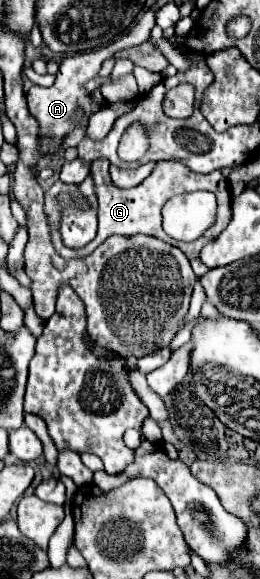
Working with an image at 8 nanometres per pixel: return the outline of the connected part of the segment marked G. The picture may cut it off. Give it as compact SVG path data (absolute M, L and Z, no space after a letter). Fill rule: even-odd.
M94 160L92 162L92 178L94 178L94 192L96 192L96 198L98 198L98 234L96 238L84 246L82 250L72 250L72 248L66 248L62 244L62 239L59 233L59 224L61 220L61 205L58 201L58 196L62 192L72 192L76 196L76 206L78 208L86 208L86 202L82 200L80 192L78 192L78 186L74 184L66 184L61 180L54 182L54 186L50 190L46 190L44 194L44 212L46 212L46 218L48 218L48 224L50 224L50 236L52 236L52 244L56 248L56 252L62 256L62 258L84 258L88 254L92 254L108 236L114 236L114 234L120 234L120 236L134 236L134 234L146 234L146 236L154 236L154 238L160 238L176 248L180 248L190 260L198 258L200 256L200 250L206 242L210 242L212 238L216 238L230 222L230 216L232 216L232 196L228 192L228 182L226 178L220 174L220 170L216 172L210 172L210 174L196 174L192 170L188 170L188 166L184 166L182 162L176 162L176 160L168 160L168 162L160 162L156 164L156 168L152 170L152 174L142 182L138 184L136 188L130 188L130 190L122 190L122 188L116 188L110 180L110 174L108 174L108 166L110 162L108 160ZM194 190L208 190L216 196L218 200L218 214L216 214L216 220L214 220L214 226L208 228L208 232L200 237L200 239L194 242L179 242L166 236L166 232L162 230L162 224L160 224L160 210L164 206L164 202L176 194L184 194L184 192L194 192Z

